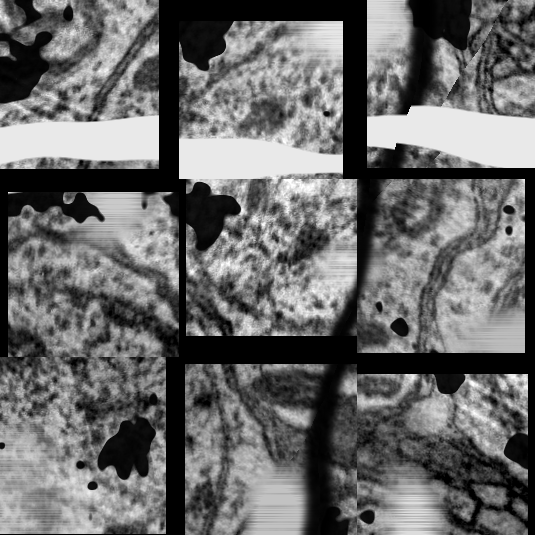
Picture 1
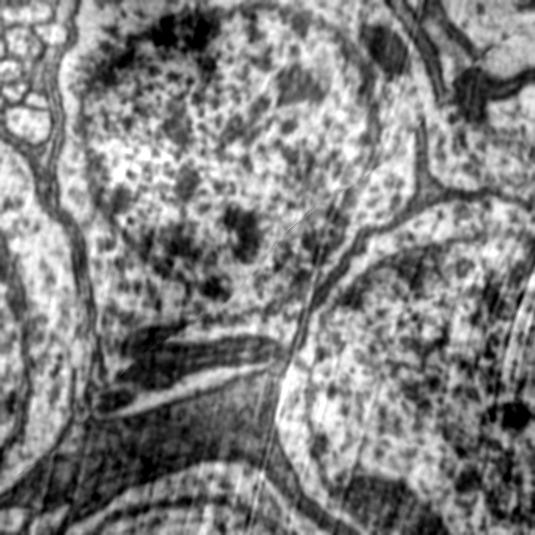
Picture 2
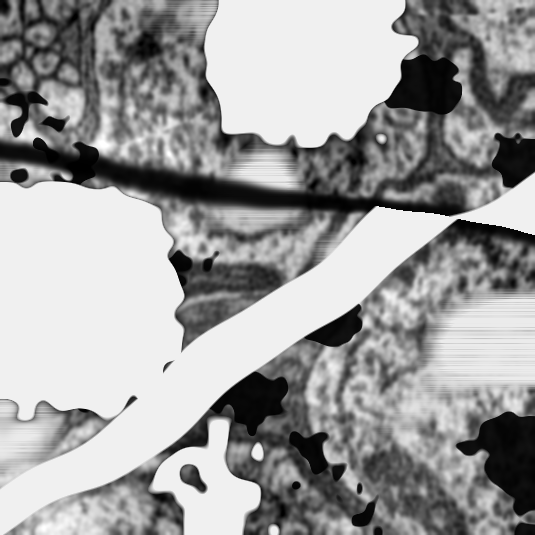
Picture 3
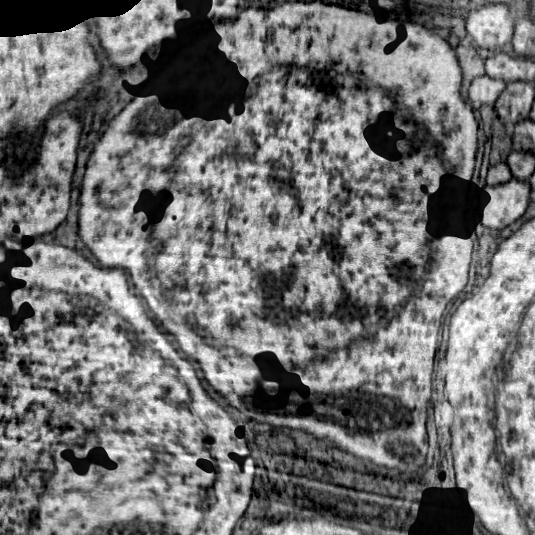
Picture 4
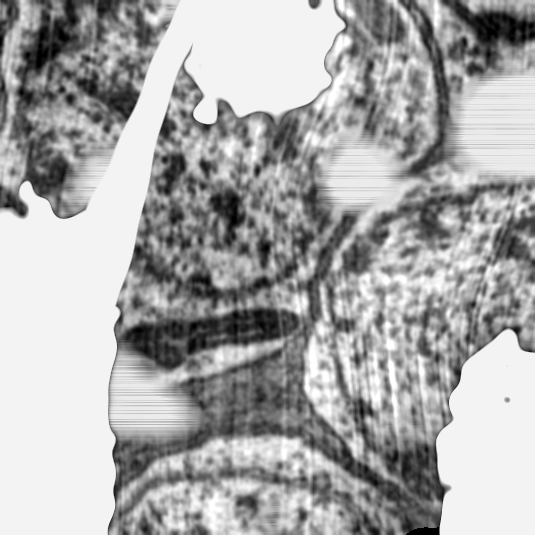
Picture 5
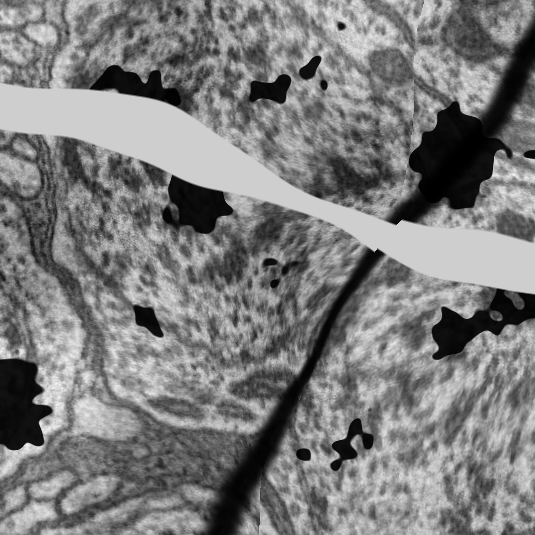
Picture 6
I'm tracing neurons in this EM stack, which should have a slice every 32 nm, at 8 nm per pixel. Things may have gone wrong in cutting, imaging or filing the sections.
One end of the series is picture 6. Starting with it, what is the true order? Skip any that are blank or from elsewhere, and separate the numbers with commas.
6, 1, 5, 2, 4, 3

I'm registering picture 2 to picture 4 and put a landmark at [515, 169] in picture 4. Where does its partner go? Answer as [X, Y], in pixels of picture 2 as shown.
[19, 96]

